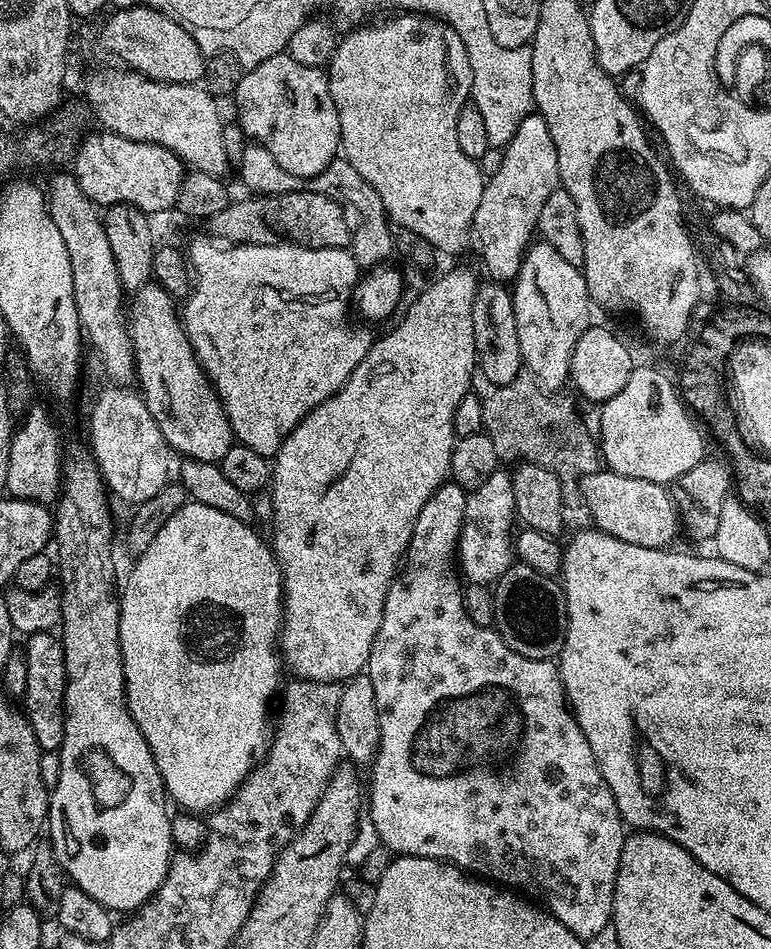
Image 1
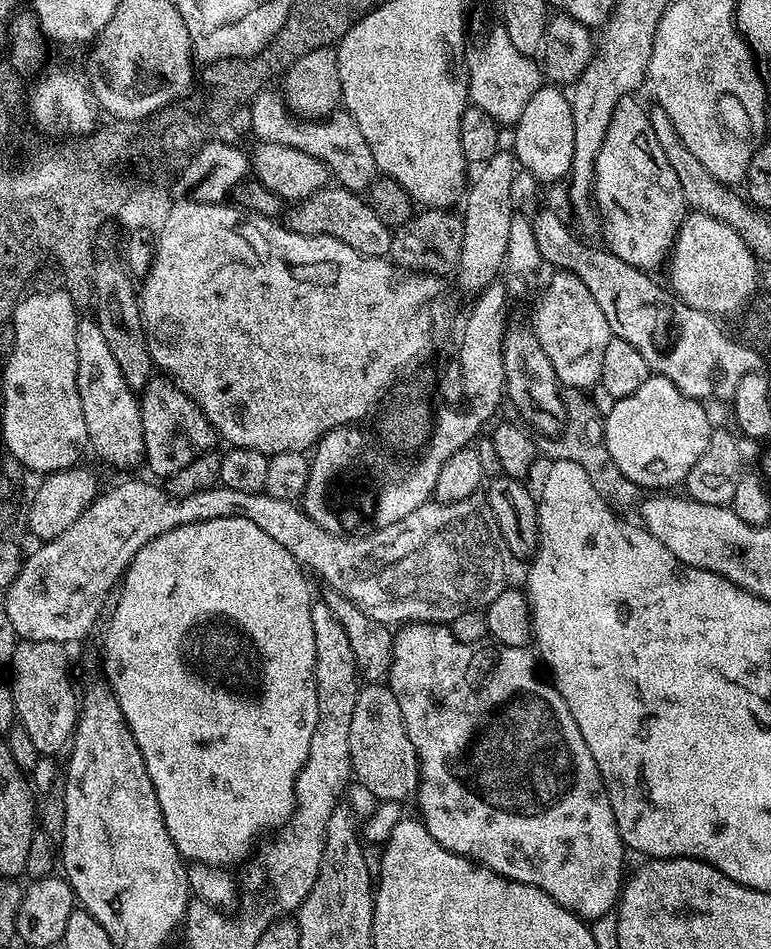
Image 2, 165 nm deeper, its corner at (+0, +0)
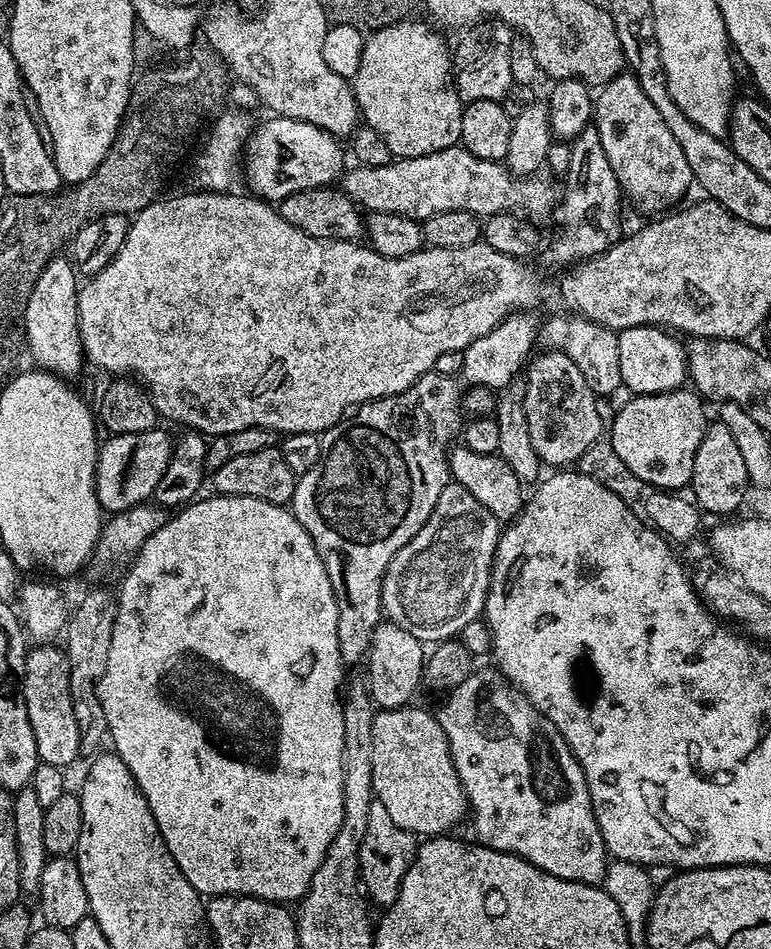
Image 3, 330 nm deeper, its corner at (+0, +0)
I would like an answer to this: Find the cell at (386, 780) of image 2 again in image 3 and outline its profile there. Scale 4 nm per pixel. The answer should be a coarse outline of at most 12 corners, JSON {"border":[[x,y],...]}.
{"border":[[376,713],[372,795],[414,837],[468,799],[439,719]]}

